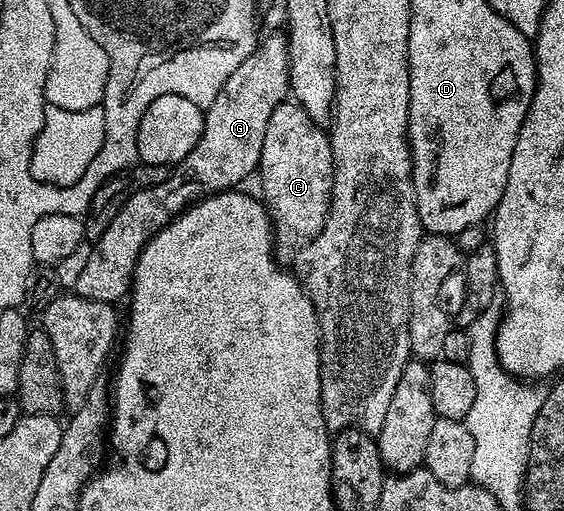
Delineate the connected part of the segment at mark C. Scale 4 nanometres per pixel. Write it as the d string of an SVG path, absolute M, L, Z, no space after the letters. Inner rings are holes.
M298 102L279 104L269 117L269 126L265 130L257 181L263 187L261 199L271 216L275 251L280 257L298 257L303 247L321 234L331 212L334 173L331 138L324 125L313 122Z

